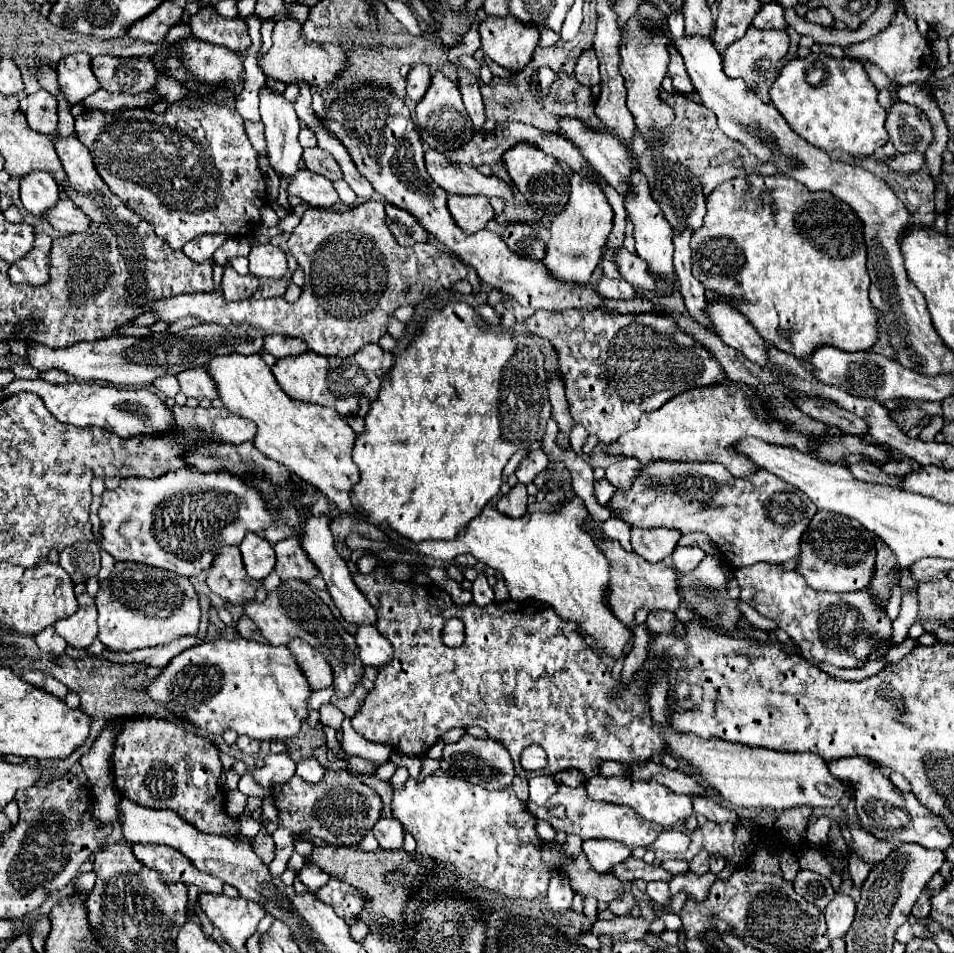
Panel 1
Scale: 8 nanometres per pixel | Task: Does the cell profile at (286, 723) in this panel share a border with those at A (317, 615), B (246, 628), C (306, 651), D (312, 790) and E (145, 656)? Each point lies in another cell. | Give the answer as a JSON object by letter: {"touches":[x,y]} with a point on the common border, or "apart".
{"A":{"touches":[276,645]},"B":{"touches":[246,638]},"C":{"touches":[299,668]},"D":"apart","E":{"touches":[181,652]}}

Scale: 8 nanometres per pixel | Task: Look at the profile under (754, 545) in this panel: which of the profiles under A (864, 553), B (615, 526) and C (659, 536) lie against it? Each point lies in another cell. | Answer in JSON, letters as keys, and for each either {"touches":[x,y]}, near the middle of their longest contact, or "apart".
{"A":{"touches":[803,532]},"B":{"touches":[622,520]},"C":{"touches":[657,527]}}

